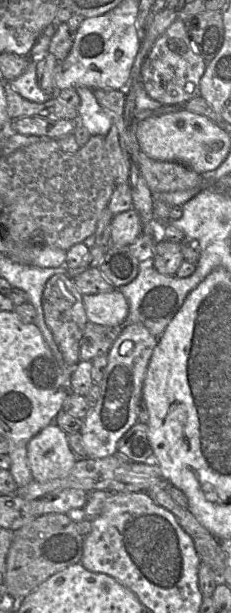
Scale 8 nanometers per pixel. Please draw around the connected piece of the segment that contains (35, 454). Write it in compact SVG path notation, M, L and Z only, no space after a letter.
M55 422L43 428L27 443L27 461L38 482L47 482L69 475L77 462L68 434Z

